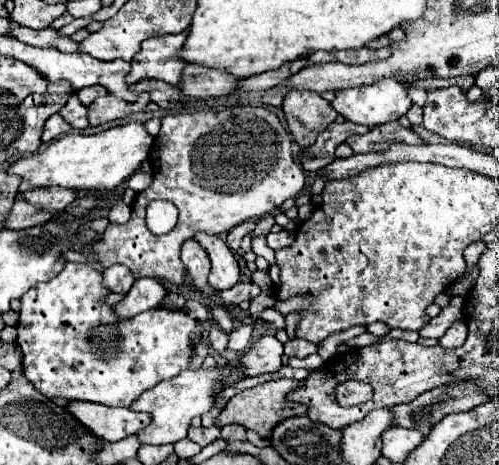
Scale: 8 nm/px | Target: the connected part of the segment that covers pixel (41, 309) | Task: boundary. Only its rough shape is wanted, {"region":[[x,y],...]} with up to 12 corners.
{"region":[[66,262],[22,296],[24,376],[48,398],[130,406],[192,360],[192,320],[118,320]]}

